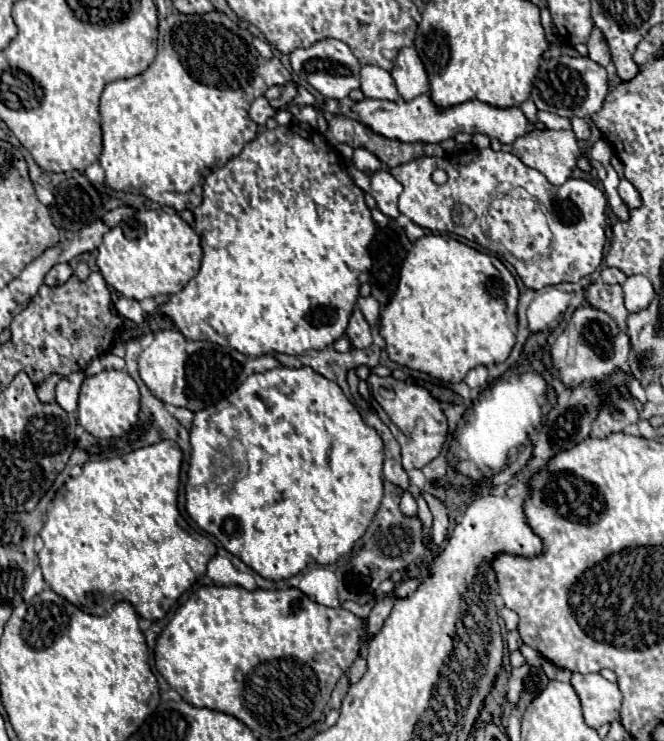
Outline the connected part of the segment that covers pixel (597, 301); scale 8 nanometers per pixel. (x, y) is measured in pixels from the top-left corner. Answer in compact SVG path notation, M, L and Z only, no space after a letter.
M590 284L590 288L586 290L586 300L594 308L600 308L600 310L608 312L616 320L616 324L620 326L620 330L626 330L628 310L624 308L624 294L622 294L622 286L620 284L602 286L598 290L598 298L596 298L596 284Z

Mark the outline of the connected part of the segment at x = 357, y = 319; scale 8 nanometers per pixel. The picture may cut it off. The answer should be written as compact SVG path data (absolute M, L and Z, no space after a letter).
M358 308L350 316L350 324L346 328L346 338L350 340L352 348L368 348L372 344L372 330Z

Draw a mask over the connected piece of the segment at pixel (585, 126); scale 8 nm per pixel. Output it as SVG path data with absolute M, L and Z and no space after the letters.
M572 118L572 130L578 140L588 140L590 138L590 124L584 118Z

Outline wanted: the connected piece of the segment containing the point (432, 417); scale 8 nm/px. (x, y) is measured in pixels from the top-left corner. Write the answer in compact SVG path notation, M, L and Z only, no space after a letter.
M392 376L378 378L378 384L374 384L376 380L370 380L370 378L366 382L372 382L370 386L372 386L374 400L384 408L384 412L390 416L390 420L402 432L402 436L396 436L396 438L402 446L404 470L408 472L412 468L424 468L426 464L430 464L440 454L440 450L446 442L446 436L448 436L448 422L446 422L446 416L438 404L438 400L432 398L426 388L406 384L402 380L394 380Z

